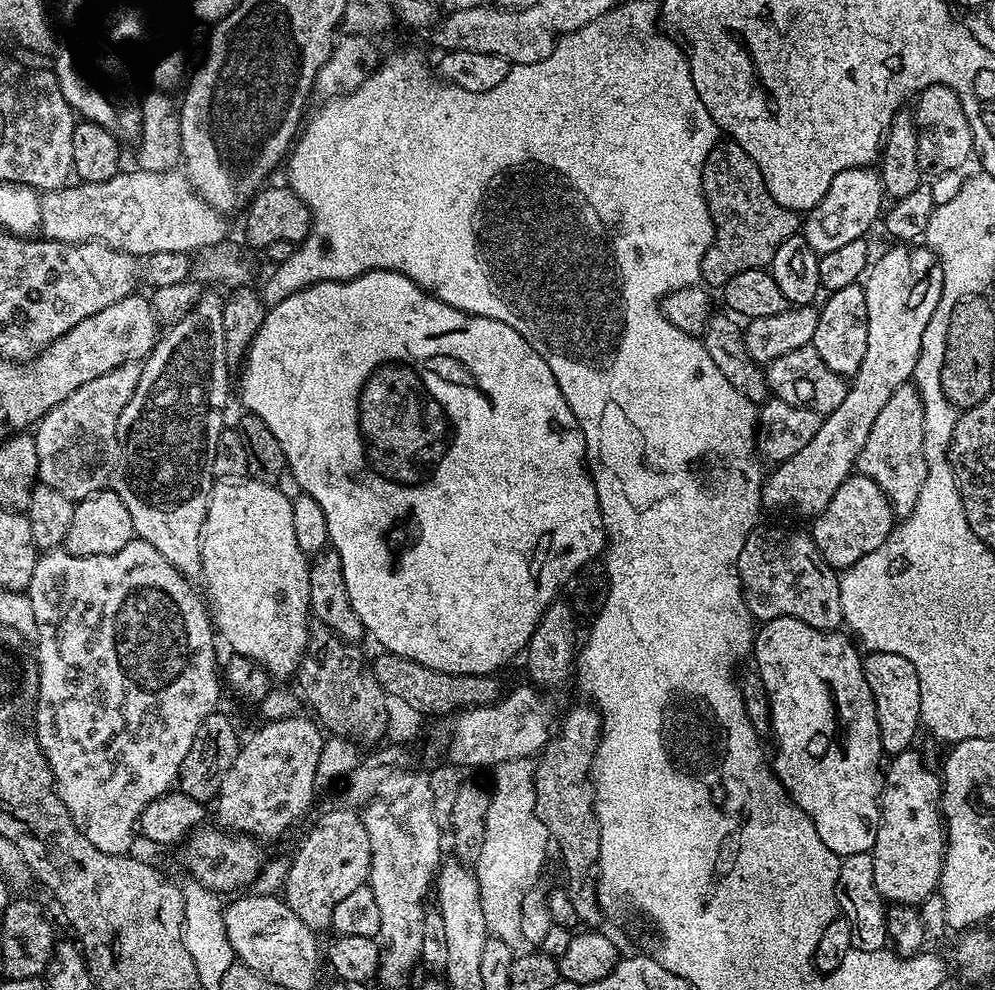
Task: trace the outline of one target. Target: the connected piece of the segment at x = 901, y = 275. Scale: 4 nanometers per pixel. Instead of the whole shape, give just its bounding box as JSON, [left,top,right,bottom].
[762,242,942,518]

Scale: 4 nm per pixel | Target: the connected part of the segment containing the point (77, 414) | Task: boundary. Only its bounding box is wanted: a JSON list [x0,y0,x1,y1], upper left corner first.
[34,362,140,502]

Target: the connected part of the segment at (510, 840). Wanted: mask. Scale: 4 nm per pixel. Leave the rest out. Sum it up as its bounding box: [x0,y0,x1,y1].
[474,758,550,945]

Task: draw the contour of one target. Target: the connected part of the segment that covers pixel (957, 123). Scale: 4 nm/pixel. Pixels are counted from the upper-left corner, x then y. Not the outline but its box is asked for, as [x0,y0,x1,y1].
[914,84,974,176]

